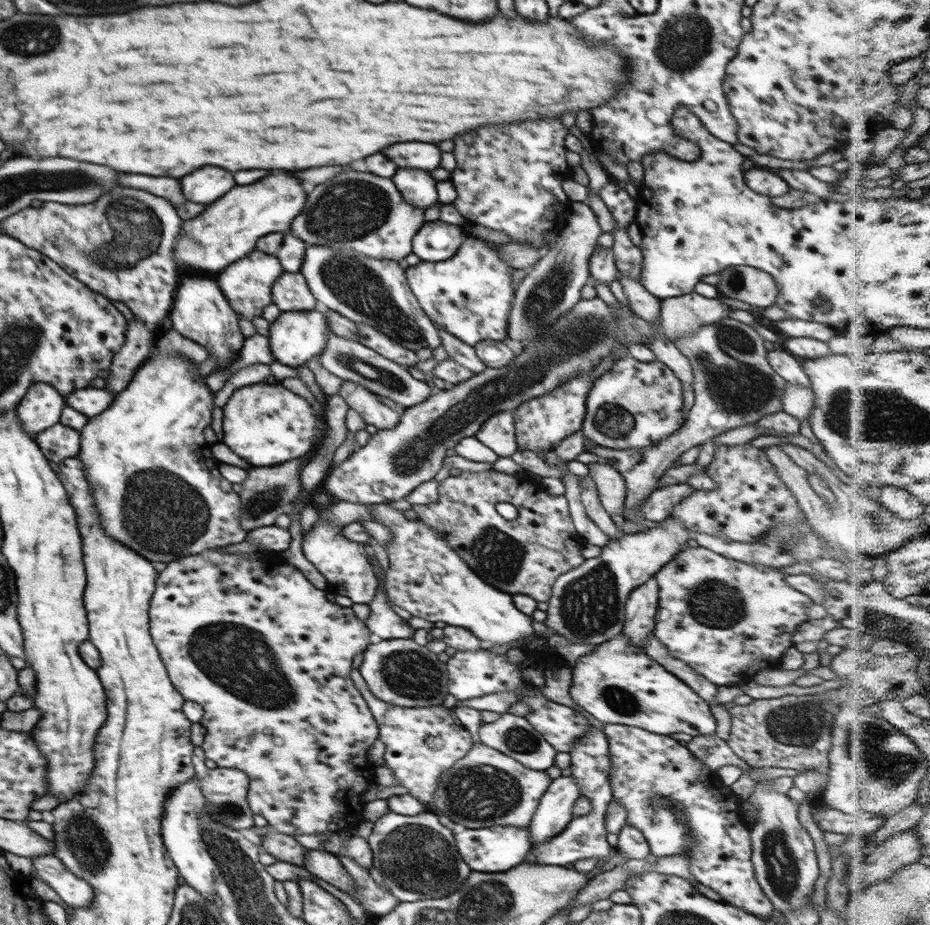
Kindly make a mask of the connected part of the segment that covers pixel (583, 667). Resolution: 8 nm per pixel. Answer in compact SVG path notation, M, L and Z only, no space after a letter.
M623 633L578 658L571 669L572 700L605 724L635 726L663 735L685 732L695 737L716 732L716 719L707 702L641 648L633 648Z

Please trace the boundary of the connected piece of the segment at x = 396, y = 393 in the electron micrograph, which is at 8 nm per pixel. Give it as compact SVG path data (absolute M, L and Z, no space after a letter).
M334 333L328 335L326 346L319 354L319 362L330 374L339 376L342 380L356 382L374 394L386 396L395 403L403 404L406 408L426 401L430 395L438 391L432 384L412 377L406 366L384 358L357 340L350 340Z

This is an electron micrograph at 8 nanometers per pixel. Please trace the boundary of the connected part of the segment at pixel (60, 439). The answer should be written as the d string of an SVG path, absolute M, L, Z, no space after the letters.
M62 423L39 432L35 437L40 450L48 460L56 463L72 460L79 453L81 433Z

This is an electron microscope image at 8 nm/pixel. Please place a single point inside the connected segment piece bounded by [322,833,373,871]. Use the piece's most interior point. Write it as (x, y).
(355, 847)

